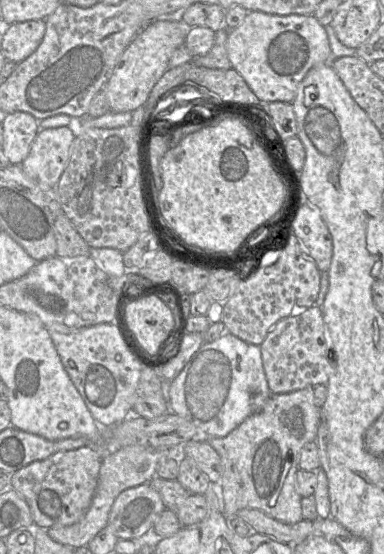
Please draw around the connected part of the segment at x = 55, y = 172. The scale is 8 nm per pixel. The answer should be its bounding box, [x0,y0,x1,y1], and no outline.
[21,126,74,188]

